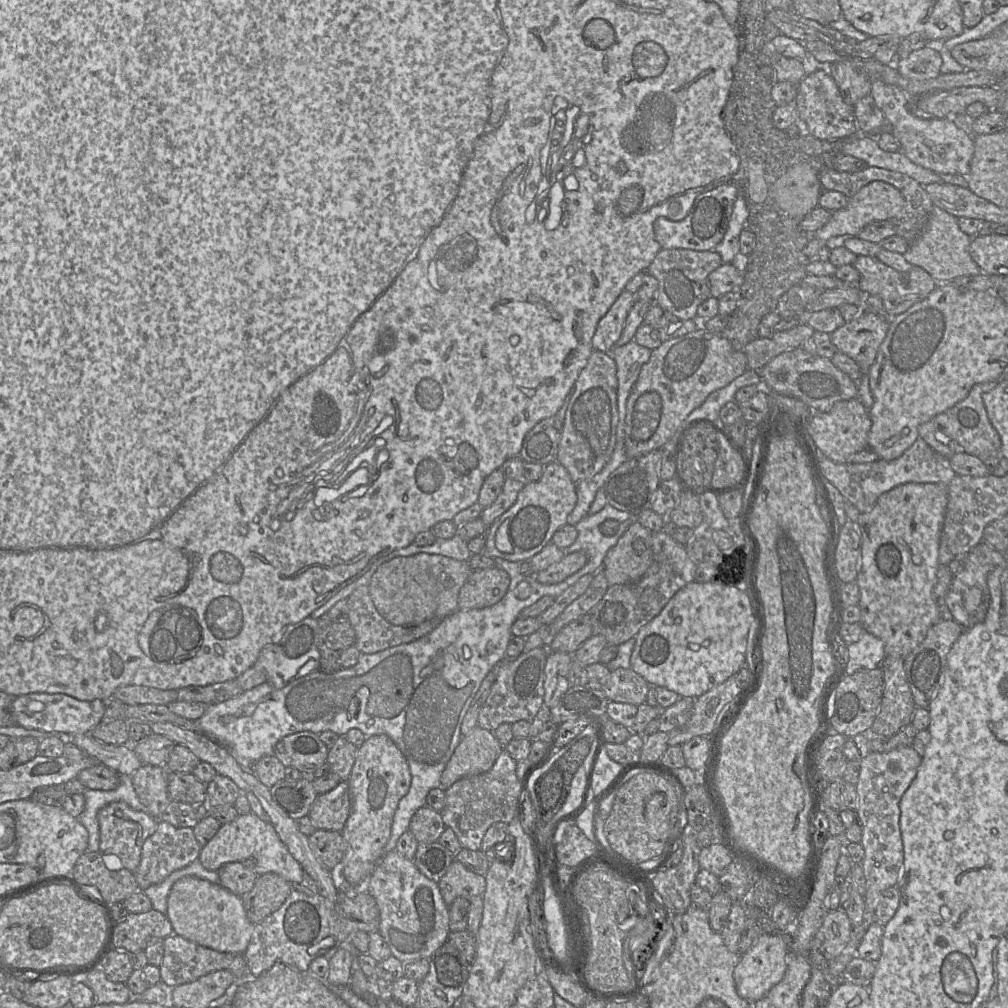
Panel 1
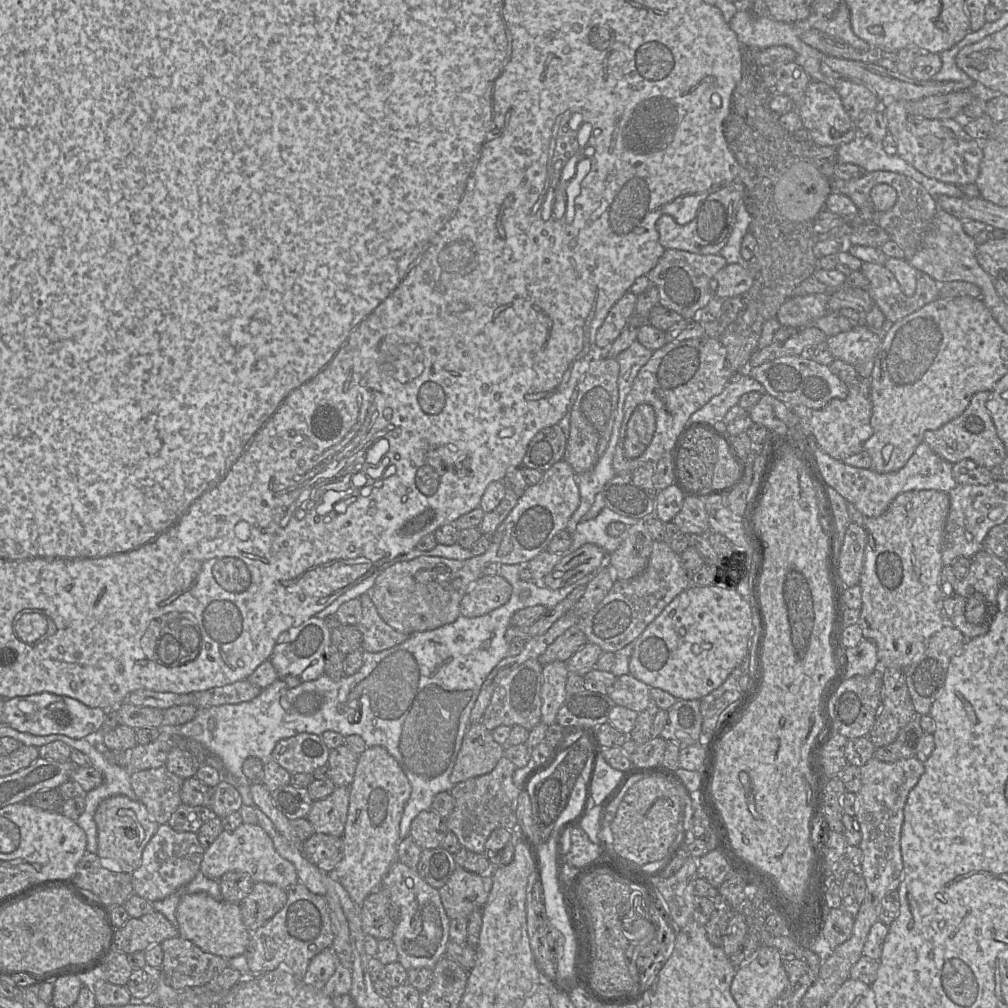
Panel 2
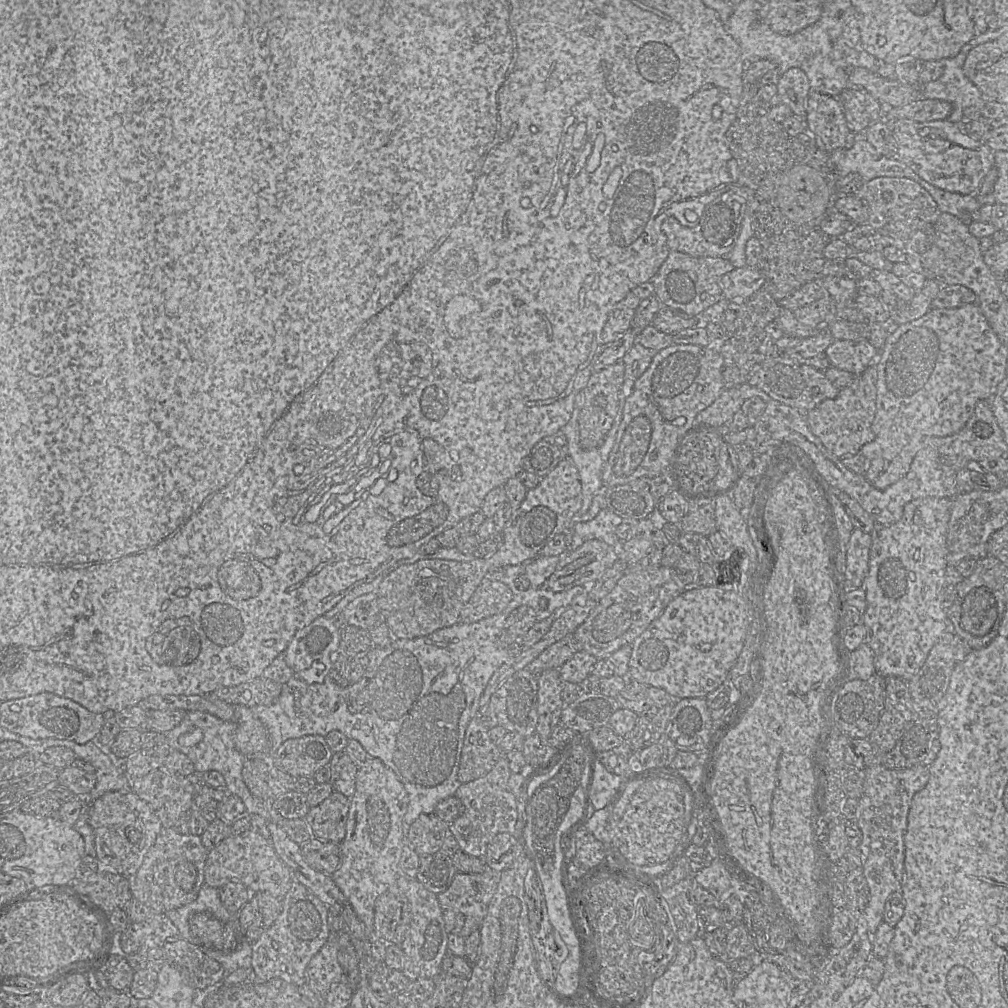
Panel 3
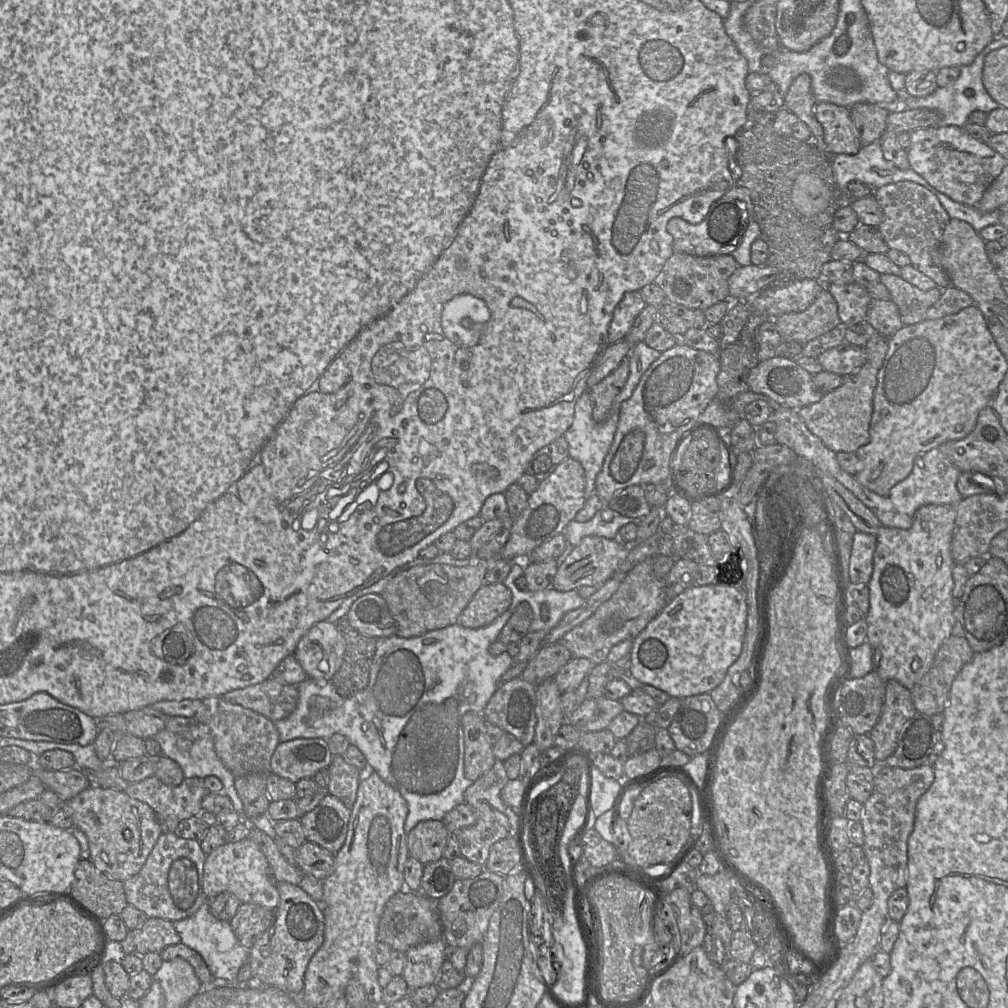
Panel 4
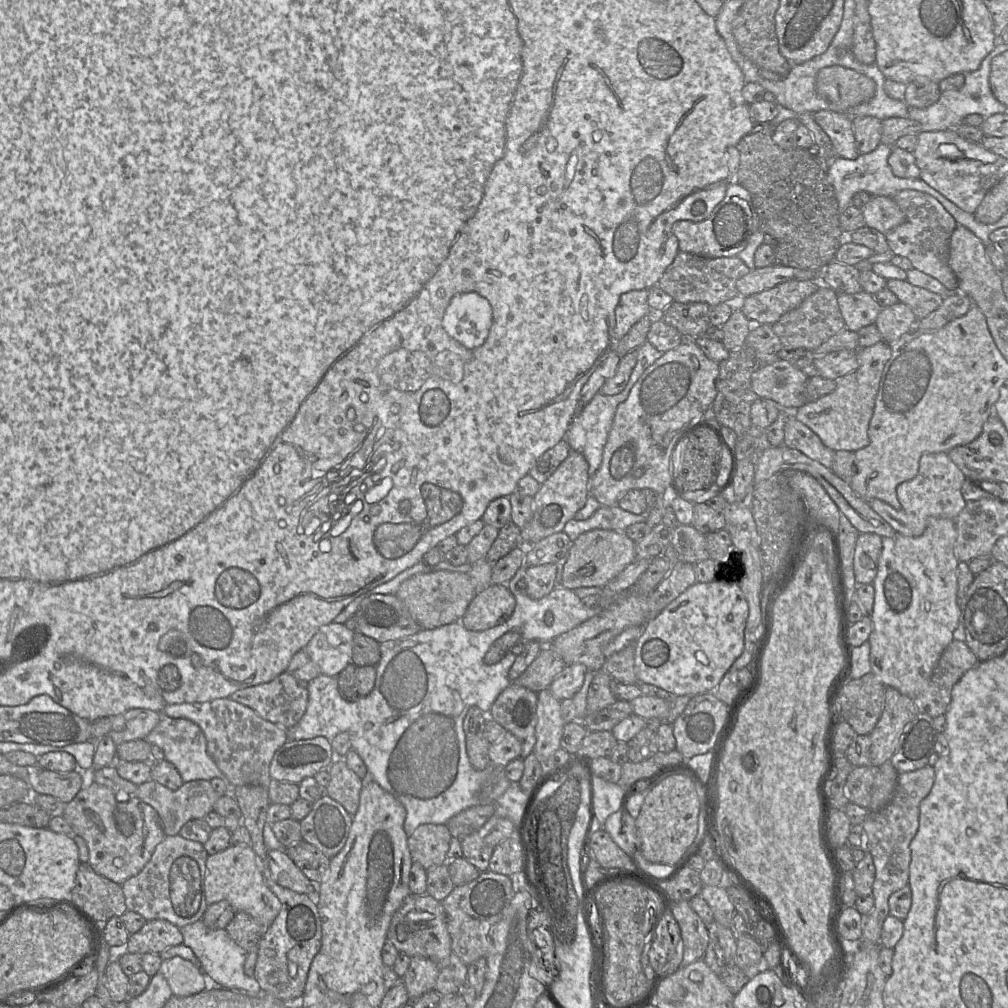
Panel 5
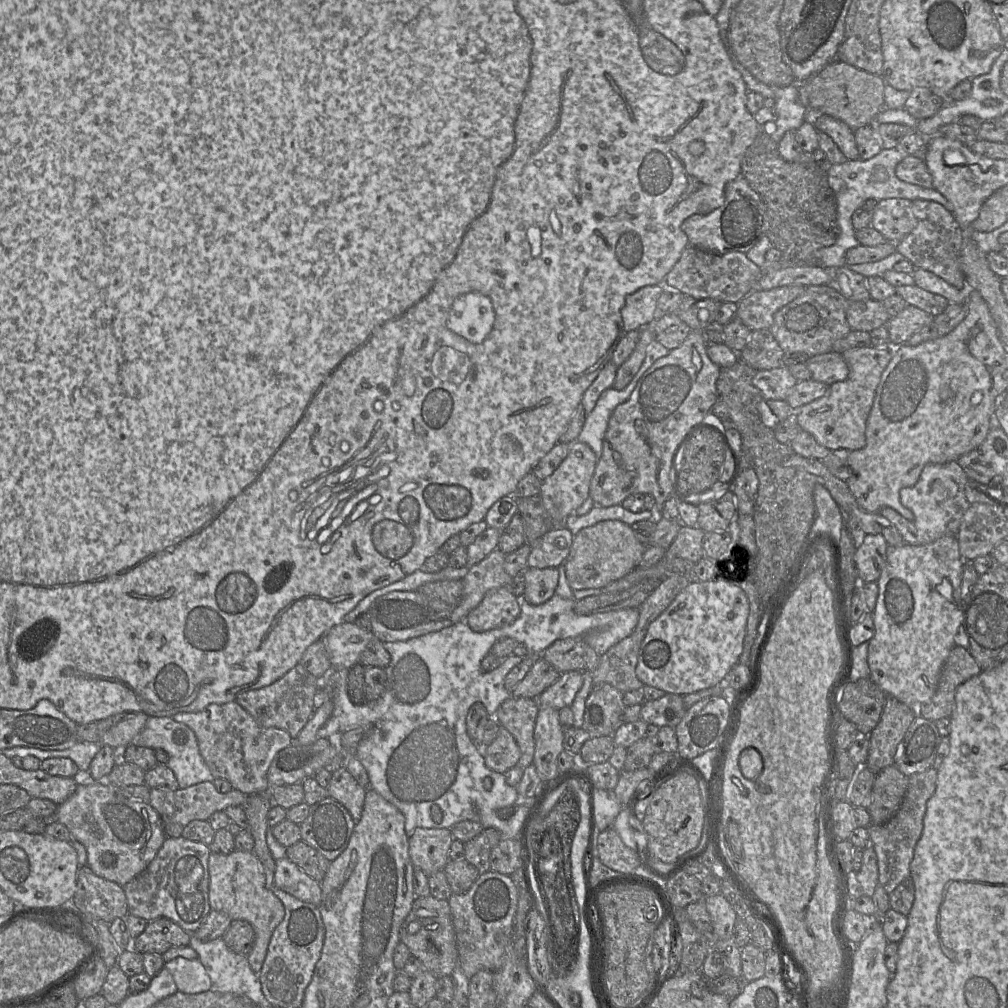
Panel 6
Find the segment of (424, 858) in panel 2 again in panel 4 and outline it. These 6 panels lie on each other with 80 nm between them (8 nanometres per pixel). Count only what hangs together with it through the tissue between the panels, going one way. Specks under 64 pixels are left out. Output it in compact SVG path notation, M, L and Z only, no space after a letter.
M441 857L435 862L424 865L421 892L432 899L438 900L451 890L455 880L450 861Z

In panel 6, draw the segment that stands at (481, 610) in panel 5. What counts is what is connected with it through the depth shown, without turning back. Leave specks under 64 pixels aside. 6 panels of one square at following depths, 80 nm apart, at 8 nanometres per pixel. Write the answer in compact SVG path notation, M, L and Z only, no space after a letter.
M507 587L492 589L468 614L465 622L474 632L485 632L512 624L520 615L516 596Z

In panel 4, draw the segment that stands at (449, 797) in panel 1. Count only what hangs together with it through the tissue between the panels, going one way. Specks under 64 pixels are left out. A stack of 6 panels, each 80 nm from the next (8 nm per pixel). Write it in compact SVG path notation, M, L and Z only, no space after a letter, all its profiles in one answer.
M496 760L492 768L474 781L464 793L465 802L476 811L475 823L450 833L458 841L461 855L481 866L485 866L490 848L494 843L507 837L516 837L518 817L516 812L501 799L501 790L508 781L504 762Z

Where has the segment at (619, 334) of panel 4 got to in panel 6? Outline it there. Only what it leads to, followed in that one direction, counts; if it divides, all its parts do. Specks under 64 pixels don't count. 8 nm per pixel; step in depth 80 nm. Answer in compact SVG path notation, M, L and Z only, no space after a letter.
M664 285L645 286L625 297L621 318L625 332L651 326L658 316L657 300Z

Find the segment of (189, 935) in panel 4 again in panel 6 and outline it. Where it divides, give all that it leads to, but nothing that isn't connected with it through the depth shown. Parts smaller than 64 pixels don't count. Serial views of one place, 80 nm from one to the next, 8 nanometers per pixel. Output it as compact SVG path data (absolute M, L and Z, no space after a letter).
M191 934L189 946L197 953L200 962L212 982L214 990L244 997L260 1007L272 1007L264 997L258 973L255 973L251 969L247 957L230 950L222 938L203 942Z

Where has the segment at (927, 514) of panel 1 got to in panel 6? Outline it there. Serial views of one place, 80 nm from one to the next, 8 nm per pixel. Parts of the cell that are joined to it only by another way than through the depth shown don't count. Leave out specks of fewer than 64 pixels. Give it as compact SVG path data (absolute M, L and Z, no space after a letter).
M943 536L932 543L912 546L889 546L886 564L877 585L879 588L873 611L875 633L868 641L870 679L887 695L896 698L913 710L933 697L943 666L956 645L955 635L963 621L961 583L963 558L956 536Z

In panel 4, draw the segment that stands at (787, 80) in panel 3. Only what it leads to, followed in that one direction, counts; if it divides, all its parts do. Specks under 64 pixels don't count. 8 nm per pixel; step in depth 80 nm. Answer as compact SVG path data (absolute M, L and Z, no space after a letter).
M806 73L797 76L783 97L783 100L784 107L796 115L798 120L808 126L812 135L818 141L818 146L816 147L824 147L823 128L814 116L816 101L811 89L810 76Z

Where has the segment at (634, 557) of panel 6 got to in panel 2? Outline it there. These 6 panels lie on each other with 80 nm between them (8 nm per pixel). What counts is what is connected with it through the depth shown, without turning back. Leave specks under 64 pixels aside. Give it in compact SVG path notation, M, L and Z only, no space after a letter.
M585 544L572 553L562 554L558 564L541 581L549 589L574 584L580 578L594 574L606 564L607 555L595 544Z

